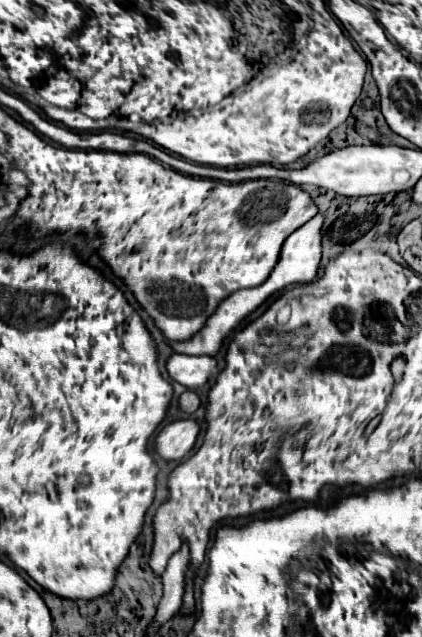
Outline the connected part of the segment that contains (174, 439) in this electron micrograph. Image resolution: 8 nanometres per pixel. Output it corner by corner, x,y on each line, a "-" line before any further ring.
176,420
168,424
156,438
156,450
164,460
182,460
190,454
200,434
196,420

